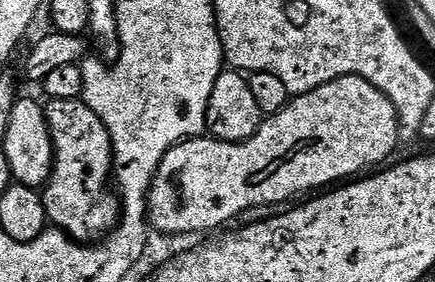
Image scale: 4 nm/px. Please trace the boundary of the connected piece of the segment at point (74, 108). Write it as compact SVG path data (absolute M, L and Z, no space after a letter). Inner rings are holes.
M82 99L73 101L50 100L46 104L47 124L55 150L55 164L51 180L42 188L43 204L47 222L52 228L61 230L72 239L85 244L99 241L108 231L99 223L91 223L91 214L103 195L103 190L113 179L113 156L111 138L97 113L89 109Z

